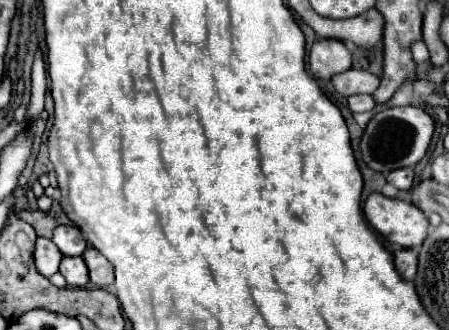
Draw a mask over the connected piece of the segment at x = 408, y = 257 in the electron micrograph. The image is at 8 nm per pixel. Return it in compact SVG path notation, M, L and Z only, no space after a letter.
M396 250L394 252L394 264L398 274L402 276L402 280L414 280L416 276L416 250Z

